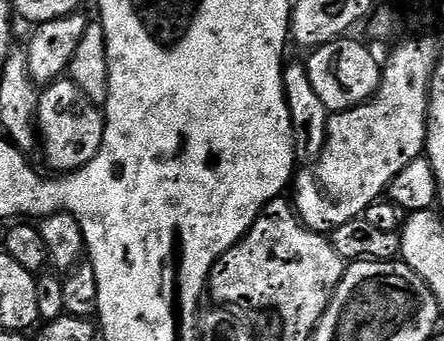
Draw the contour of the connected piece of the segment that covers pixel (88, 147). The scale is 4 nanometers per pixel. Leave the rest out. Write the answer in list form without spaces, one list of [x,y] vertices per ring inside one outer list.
[[[69,79],[52,81],[50,85],[40,92],[35,120],[41,149],[43,145],[43,157],[47,160],[48,167],[51,168],[48,170],[54,171],[56,174],[66,175],[85,167],[85,163],[89,163],[89,159],[93,159],[93,155],[97,155],[97,151],[101,151],[103,123],[105,120],[104,110],[95,105],[93,99],[89,99],[89,95],[85,95],[85,91],[81,91],[81,87],[77,87],[77,83],[73,83]]]

